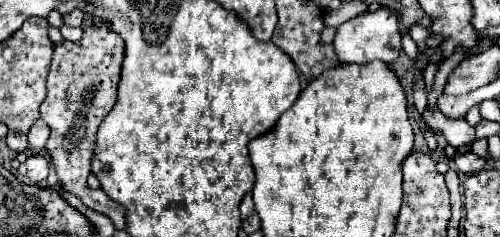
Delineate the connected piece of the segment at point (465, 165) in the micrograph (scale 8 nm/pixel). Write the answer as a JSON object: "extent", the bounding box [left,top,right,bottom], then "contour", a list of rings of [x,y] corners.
{"extent":[454,151,484,175],"contour":[[[468,151],[468,153],[462,153],[462,155],[456,155],[454,157],[454,167],[466,175],[472,175],[472,173],[478,173],[484,169],[482,165],[482,157],[478,157],[476,153]]]}

